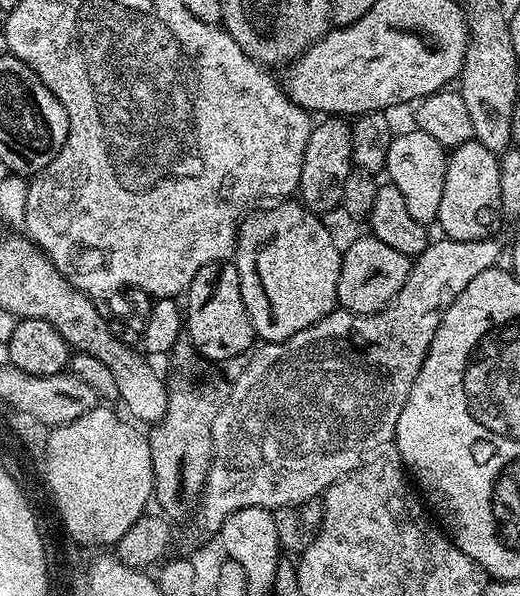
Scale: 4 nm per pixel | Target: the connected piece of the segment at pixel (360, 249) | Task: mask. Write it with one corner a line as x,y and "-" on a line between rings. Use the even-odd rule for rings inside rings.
377,238
354,239
348,247
343,247
340,256
337,303
351,314
377,314
398,296
398,292
402,292
402,284
406,284
406,276
410,276
412,263
409,255
387,247

